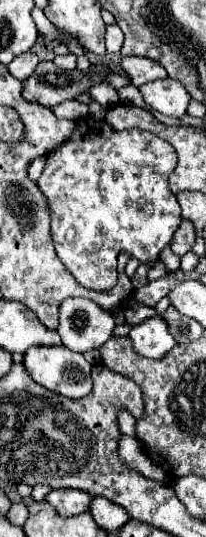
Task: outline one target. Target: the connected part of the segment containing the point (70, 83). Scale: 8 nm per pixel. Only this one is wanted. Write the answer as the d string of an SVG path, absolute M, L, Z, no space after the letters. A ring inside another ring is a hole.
M40 61L36 71L24 81L22 95L26 101L36 101L44 107L54 107L80 93L88 93L92 83L102 81L102 75L90 67L90 77L76 71L60 71L52 61Z

